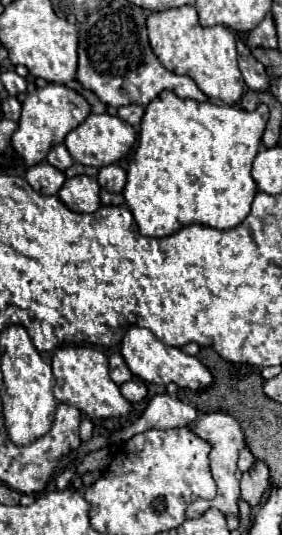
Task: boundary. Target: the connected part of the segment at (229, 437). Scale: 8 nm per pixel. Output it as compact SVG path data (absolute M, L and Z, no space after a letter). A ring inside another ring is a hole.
M209 413L209 415L203 415L201 419L197 419L195 423L191 423L191 427L195 433L199 433L199 437L211 441L211 445L213 445L209 459L211 459L211 473L213 473L213 479L217 483L217 495L211 501L195 499L187 509L187 517L199 517L201 507L217 507L223 515L235 515L237 517L239 515L239 507L237 507L239 479L241 479L241 471L237 469L237 457L239 457L239 451L245 447L245 439L243 439L243 431L241 431L239 423L227 413Z

